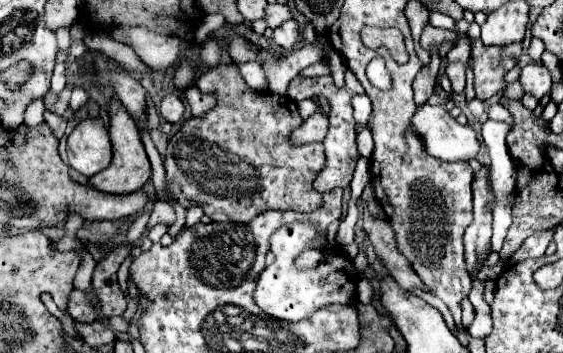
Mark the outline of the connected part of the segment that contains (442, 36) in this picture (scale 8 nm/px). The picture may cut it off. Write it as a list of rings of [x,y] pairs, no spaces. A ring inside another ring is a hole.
[[[429,23],[423,27],[423,33],[421,33],[421,47],[423,49],[431,49],[433,45],[441,47],[443,41],[457,43],[457,35],[453,31],[447,31],[447,29],[437,29],[437,27],[429,25]]]

